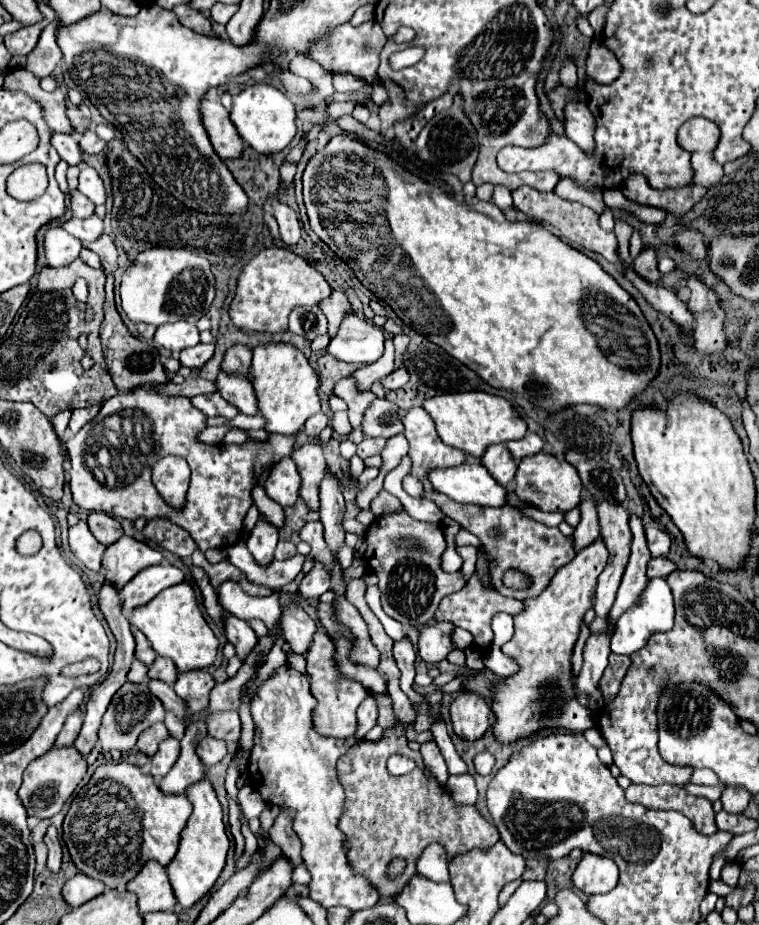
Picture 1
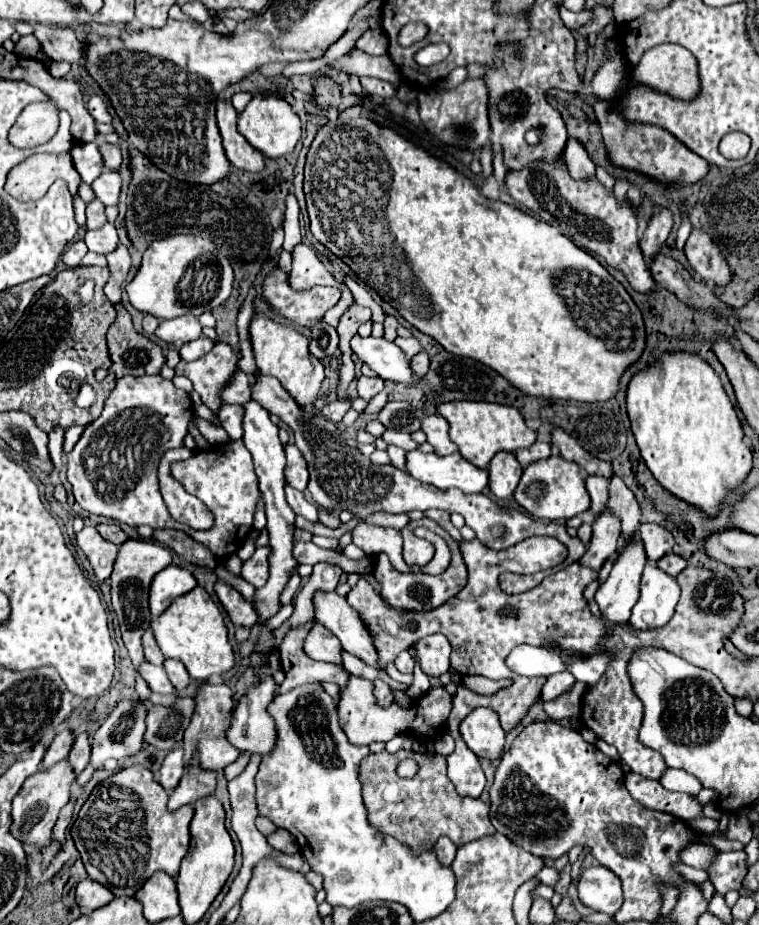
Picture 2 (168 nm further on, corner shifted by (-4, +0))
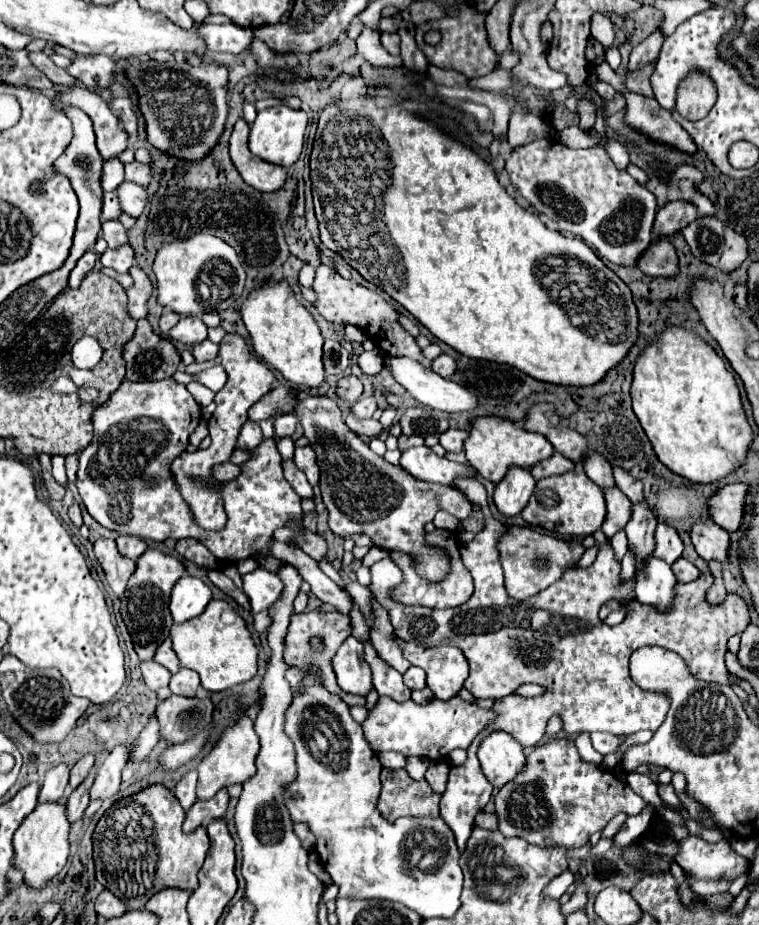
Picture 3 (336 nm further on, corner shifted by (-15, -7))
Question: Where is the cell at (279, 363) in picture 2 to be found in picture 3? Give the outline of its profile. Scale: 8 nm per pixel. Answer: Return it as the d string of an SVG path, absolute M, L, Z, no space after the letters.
M265 280L257 290L251 290L247 300L241 304L241 318L251 334L253 350L269 366L279 370L289 382L297 386L321 386L321 382L325 380L325 370L321 362L323 336L307 308L295 300L295 294L289 288L287 280Z

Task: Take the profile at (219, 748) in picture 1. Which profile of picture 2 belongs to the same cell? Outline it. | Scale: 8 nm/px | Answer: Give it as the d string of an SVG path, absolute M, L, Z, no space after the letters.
M204 681L198 687L198 693L194 695L194 715L190 719L188 729L184 731L184 761L188 763L190 755L198 749L200 751L200 767L202 769L224 769L228 763L238 759L238 749L234 745L228 743L226 739L226 729L230 725L232 719L232 689L224 683L212 685L208 681Z

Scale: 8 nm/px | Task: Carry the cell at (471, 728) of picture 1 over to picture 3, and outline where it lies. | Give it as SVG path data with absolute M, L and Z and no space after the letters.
M493 732L479 746L479 762L485 778L495 788L501 788L525 768L525 754L509 734Z

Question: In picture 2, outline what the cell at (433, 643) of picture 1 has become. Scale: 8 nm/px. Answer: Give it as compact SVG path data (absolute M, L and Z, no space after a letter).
M436 633L436 635L428 635L424 639L420 639L416 643L416 651L420 657L420 665L426 671L426 675L432 677L440 677L442 673L446 673L450 669L450 641Z

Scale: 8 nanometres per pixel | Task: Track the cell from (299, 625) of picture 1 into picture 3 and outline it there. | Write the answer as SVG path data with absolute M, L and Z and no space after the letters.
M349 636L337 650L333 658L333 670L343 692L367 696L373 690L371 668L365 660L363 644L355 636Z

